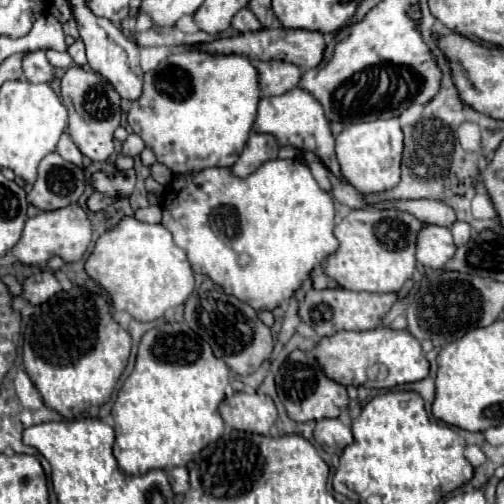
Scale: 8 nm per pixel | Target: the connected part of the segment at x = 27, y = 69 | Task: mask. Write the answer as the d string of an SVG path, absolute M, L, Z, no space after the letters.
M31 52L23 58L23 74L29 82L47 82L55 80L53 66L49 64L45 52Z

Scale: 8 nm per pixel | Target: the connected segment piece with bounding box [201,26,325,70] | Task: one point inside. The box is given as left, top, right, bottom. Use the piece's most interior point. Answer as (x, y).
(304, 48)

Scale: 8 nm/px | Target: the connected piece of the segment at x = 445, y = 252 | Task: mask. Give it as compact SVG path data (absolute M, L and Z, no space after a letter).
M425 224L417 232L417 260L427 268L441 268L455 252L453 236L449 228L437 224Z

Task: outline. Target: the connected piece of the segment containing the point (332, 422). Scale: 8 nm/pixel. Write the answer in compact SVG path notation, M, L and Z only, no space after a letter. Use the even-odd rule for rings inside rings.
M323 418L315 426L315 442L329 454L341 454L353 442L353 434L339 418Z

